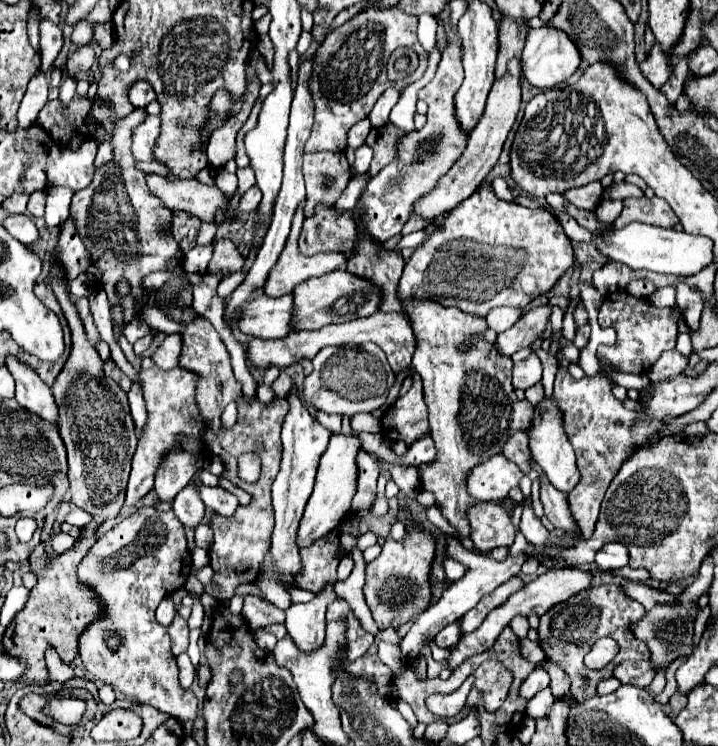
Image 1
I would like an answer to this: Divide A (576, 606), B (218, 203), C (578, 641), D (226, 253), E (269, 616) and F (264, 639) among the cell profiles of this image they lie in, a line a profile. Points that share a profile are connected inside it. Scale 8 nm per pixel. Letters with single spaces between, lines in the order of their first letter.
A C
B
D
E
F

